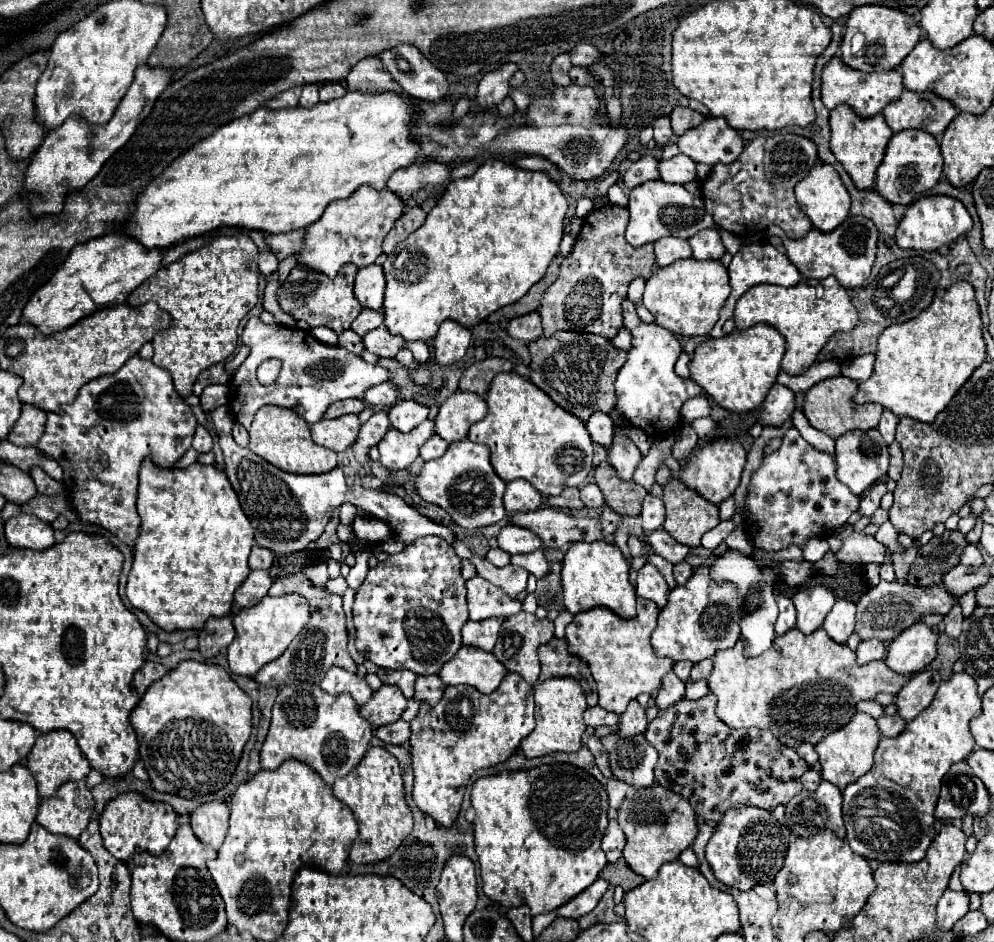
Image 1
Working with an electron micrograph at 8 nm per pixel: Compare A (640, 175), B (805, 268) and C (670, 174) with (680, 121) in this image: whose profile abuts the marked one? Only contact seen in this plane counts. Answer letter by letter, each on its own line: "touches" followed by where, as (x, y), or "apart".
A: apart
B: apart
C: apart

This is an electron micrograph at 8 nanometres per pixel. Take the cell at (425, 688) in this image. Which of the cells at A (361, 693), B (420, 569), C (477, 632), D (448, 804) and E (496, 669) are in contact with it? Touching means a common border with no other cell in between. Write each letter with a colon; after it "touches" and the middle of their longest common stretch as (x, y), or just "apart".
A: apart
B: touches (426, 674)
C: apart
D: touches (437, 702)
E: touches (441, 679)

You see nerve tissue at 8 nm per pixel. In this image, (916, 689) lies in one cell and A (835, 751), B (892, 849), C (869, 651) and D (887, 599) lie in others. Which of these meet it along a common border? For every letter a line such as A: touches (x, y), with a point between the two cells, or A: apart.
A: apart
B: touches (928, 705)
C: apart
D: apart

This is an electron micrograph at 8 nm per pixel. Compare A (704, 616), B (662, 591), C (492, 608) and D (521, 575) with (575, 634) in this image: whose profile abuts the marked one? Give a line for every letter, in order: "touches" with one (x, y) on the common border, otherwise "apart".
A: touches (653, 646)
B: touches (649, 600)
C: apart
D: apart

